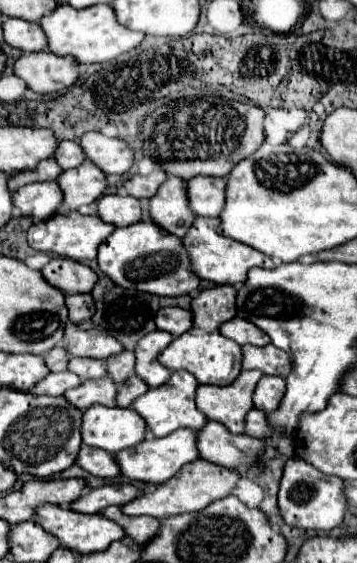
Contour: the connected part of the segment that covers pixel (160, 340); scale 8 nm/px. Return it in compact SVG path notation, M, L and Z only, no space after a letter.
M155 330L145 338L141 338L141 342L137 342L135 346L135 374L151 388L157 388L169 380L169 370L165 370L157 362L157 354L165 346L169 346L171 340L173 336L169 332Z

